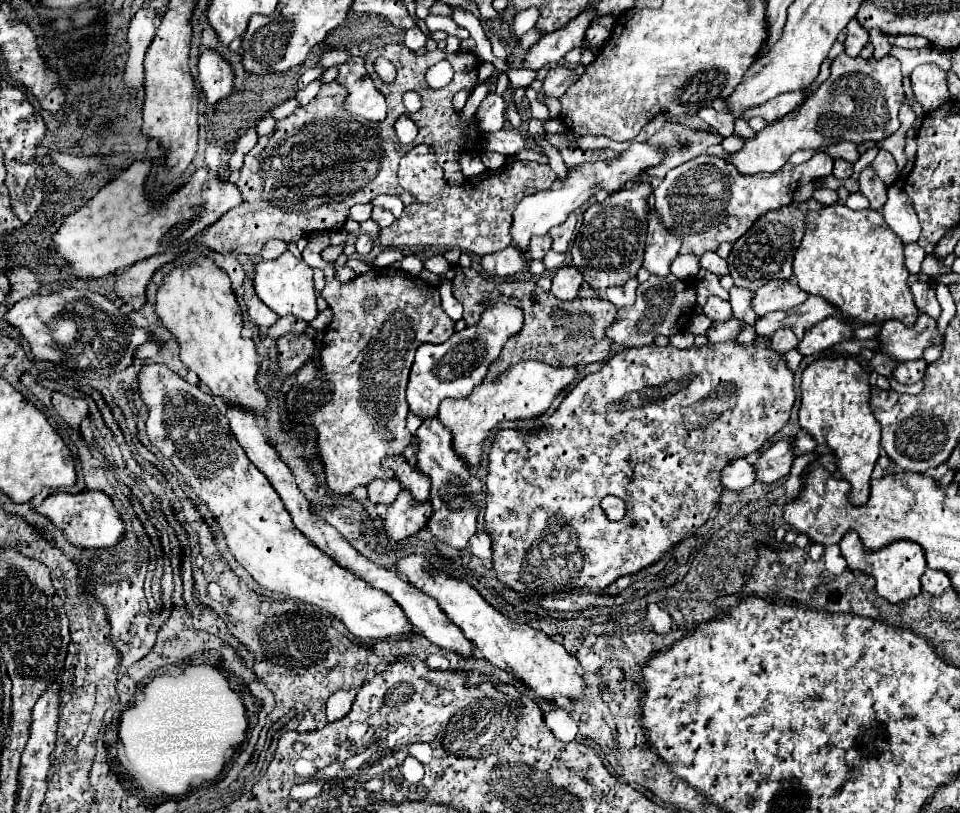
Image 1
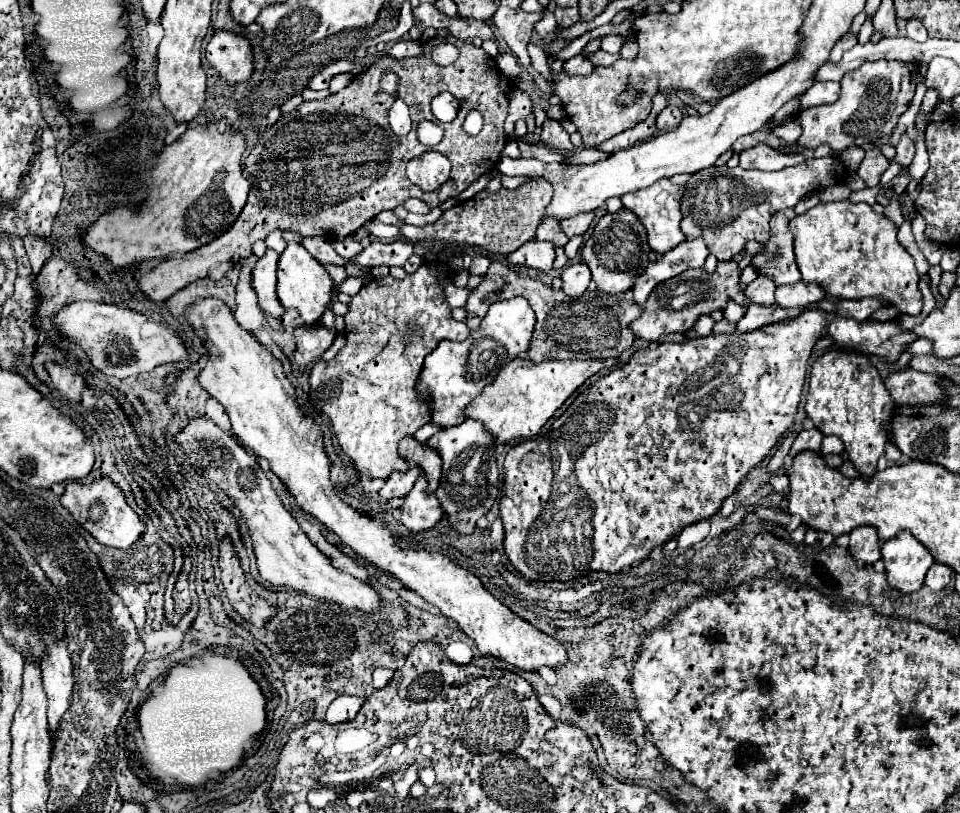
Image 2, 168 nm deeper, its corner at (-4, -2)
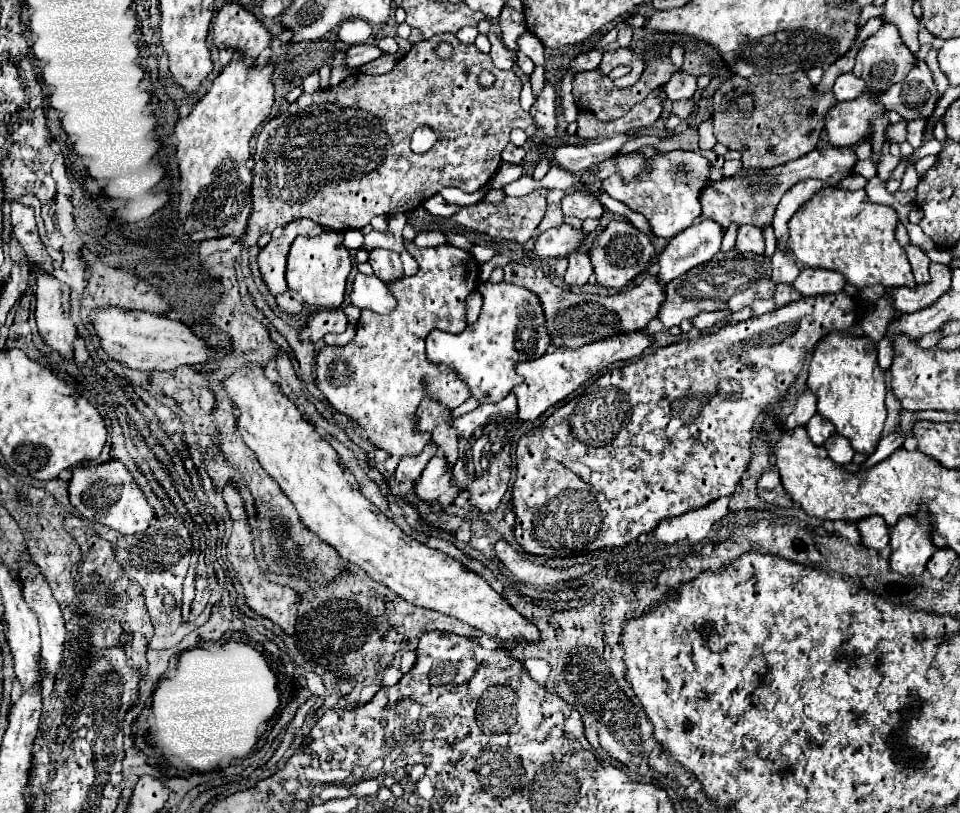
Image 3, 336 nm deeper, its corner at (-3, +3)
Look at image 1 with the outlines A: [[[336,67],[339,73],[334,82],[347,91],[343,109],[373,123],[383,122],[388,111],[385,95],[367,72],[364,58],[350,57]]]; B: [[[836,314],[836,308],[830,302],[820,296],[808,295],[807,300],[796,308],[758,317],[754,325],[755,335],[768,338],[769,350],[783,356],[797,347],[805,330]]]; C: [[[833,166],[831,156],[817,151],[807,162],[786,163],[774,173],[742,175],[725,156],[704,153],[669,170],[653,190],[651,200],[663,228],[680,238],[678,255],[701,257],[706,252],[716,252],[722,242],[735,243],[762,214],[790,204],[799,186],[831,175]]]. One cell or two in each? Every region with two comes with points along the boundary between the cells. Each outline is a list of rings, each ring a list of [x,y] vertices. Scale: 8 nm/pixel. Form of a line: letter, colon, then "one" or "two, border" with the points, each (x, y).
A: one
B: two, border (769, 338), (777, 329), (788, 327), (798, 339)
C: one

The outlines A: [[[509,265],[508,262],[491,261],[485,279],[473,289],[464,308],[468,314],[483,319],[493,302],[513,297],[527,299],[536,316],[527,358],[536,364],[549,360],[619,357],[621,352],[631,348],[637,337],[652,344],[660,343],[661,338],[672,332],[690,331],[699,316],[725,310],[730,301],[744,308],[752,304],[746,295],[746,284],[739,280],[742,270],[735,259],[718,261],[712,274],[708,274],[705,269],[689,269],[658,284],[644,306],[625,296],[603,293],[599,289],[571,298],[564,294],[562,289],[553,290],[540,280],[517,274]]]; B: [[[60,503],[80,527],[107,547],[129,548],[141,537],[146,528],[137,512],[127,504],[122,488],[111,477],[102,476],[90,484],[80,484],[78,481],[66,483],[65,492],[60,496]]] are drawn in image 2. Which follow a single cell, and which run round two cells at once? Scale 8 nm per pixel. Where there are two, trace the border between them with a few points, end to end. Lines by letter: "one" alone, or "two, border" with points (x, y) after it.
A: two, border (644, 306), (640, 316), (630, 324), (631, 330), (636, 337)
B: one

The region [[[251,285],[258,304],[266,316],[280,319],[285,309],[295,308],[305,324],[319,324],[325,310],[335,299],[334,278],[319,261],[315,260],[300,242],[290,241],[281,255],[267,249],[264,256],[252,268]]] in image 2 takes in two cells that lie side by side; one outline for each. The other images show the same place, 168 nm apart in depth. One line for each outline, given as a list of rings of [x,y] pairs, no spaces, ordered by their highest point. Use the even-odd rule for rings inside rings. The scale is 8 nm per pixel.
[[[290,241],[279,257],[276,292],[283,308],[295,308],[305,324],[319,324],[325,310],[335,299],[334,278],[319,261],[315,260],[300,242]]]
[[[267,249],[264,256],[254,264],[251,274],[251,285],[256,292],[261,311],[266,316],[278,319],[285,312],[276,292],[279,257],[275,250]]]

